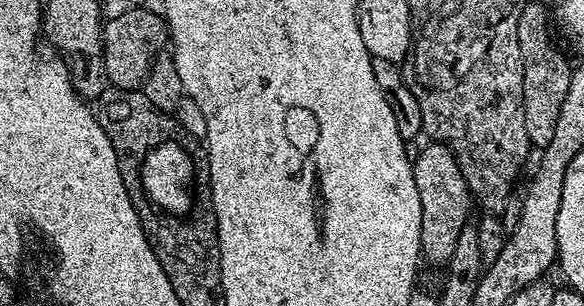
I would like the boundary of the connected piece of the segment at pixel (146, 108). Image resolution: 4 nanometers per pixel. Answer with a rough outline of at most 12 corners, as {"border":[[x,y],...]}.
{"border":[[104,88],[109,135],[147,235],[164,218],[144,196],[138,168],[166,134],[166,116],[137,89]]}

